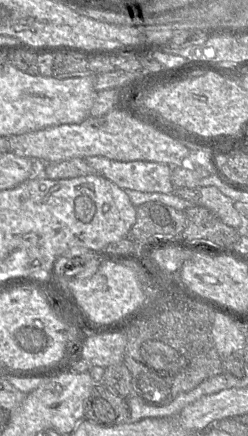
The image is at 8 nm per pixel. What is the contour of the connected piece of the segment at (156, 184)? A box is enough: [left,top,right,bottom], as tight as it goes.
[86,156,173,194]

